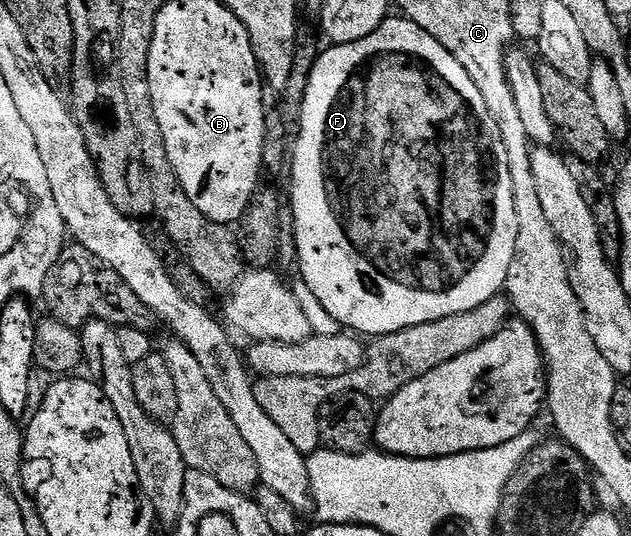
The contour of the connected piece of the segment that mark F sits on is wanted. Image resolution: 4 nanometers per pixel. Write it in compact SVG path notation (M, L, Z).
M387 18L371 34L367 34L367 38L363 38L359 42L334 44L326 47L326 52L324 49L318 55L313 64L313 72L309 76L307 94L303 102L301 126L295 137L295 147L291 153L291 172L293 168L291 187L294 202L295 234L297 235L296 263L299 267L301 266L300 279L311 290L311 294L315 294L315 298L319 298L323 310L327 310L327 314L331 314L331 318L335 318L335 322L341 324L342 329L353 334L360 334L362 337L369 336L368 338L386 336L404 328L435 322L439 318L447 318L451 314L463 314L467 310L475 310L475 306L483 306L483 302L487 302L504 289L507 274L511 270L511 258L515 258L515 238L517 237L515 202L511 190L511 170L507 170L507 150L503 146L499 126L491 118L491 114L487 110L487 102L483 102L483 94L479 94L479 86L475 86L475 82L471 82L471 74L467 74L467 70L463 70L463 66L459 66L459 62L454 56L443 46L439 46L439 42L435 42L435 38L431 38L431 34L427 34L427 30L423 30L415 22L404 18L393 19Z

